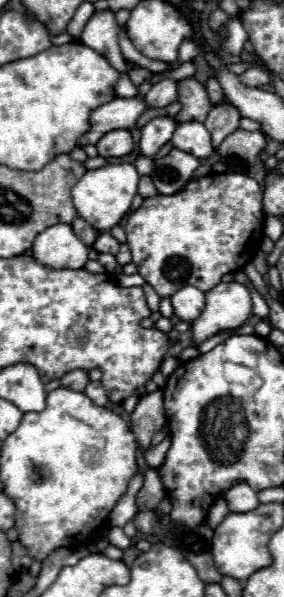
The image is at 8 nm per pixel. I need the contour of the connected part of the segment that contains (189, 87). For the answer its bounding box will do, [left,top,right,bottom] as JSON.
[176,79,214,121]

